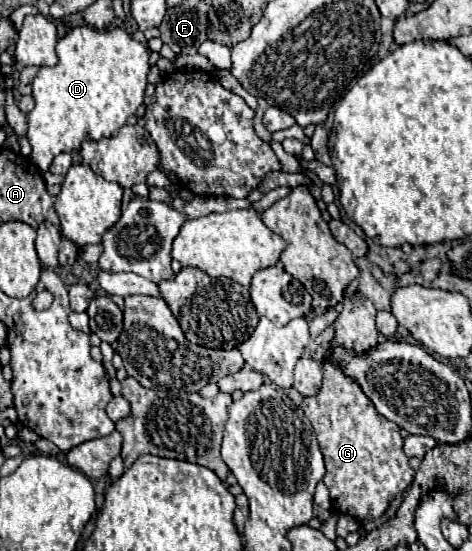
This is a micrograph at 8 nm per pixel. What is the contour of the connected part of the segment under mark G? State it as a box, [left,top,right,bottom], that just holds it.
[302,360,414,522]

